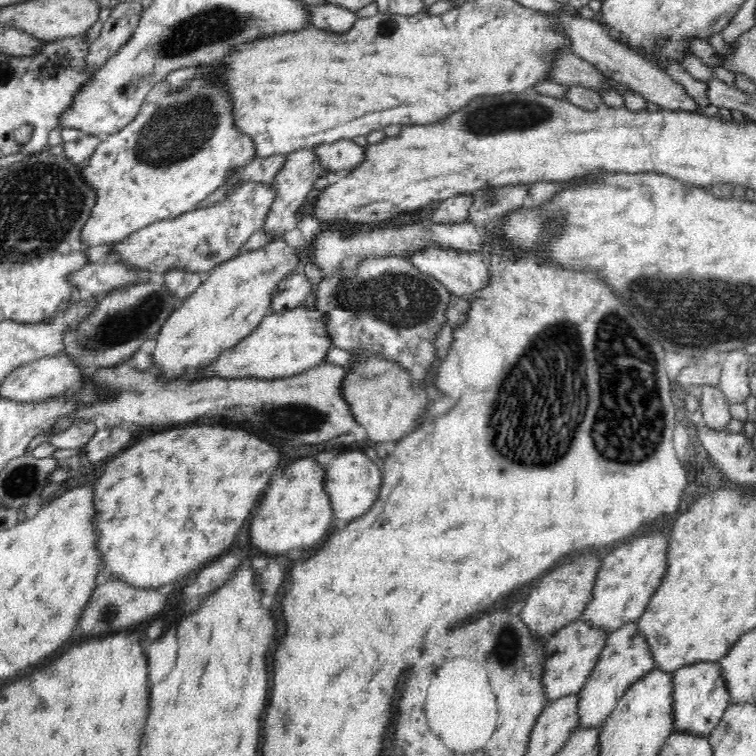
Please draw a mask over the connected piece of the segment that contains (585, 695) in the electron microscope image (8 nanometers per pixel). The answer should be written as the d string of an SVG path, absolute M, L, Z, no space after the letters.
M636 621L624 624L622 628L612 631L607 636L606 644L600 653L598 662L588 680L586 680L582 691L579 692L580 727L600 728L607 716L614 710L618 699L624 696L624 692L654 668L654 657L652 651L650 651L650 645L646 642L646 637L638 631Z

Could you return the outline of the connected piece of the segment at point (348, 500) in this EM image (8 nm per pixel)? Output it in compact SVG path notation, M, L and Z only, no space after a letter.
M346 450L346 454L336 454L323 467L323 488L329 496L333 518L353 521L366 514L378 498L382 484L381 466L375 464L368 456L360 452Z

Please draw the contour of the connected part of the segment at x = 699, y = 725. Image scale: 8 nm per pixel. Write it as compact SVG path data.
M714 661L692 663L673 672L673 732L690 731L694 735L708 737L718 726L726 707L729 705L728 688L720 670L719 661Z

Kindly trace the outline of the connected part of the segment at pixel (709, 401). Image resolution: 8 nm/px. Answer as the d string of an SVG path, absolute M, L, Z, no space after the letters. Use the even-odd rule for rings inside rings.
M702 385L700 400L704 423L714 431L728 431L728 423L732 419L728 411L729 402L721 388L712 385Z

